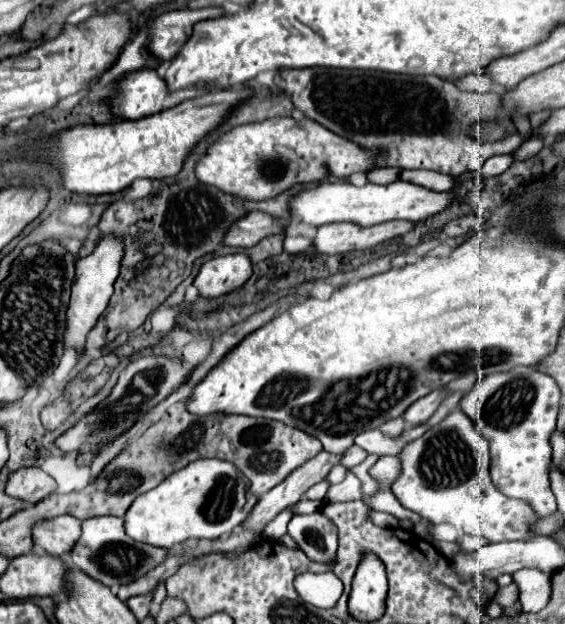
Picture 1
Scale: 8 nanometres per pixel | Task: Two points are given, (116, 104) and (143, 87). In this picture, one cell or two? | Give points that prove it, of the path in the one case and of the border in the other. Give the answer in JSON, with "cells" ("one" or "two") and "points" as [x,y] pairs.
{"cells":"one","points":[[125,89]]}

